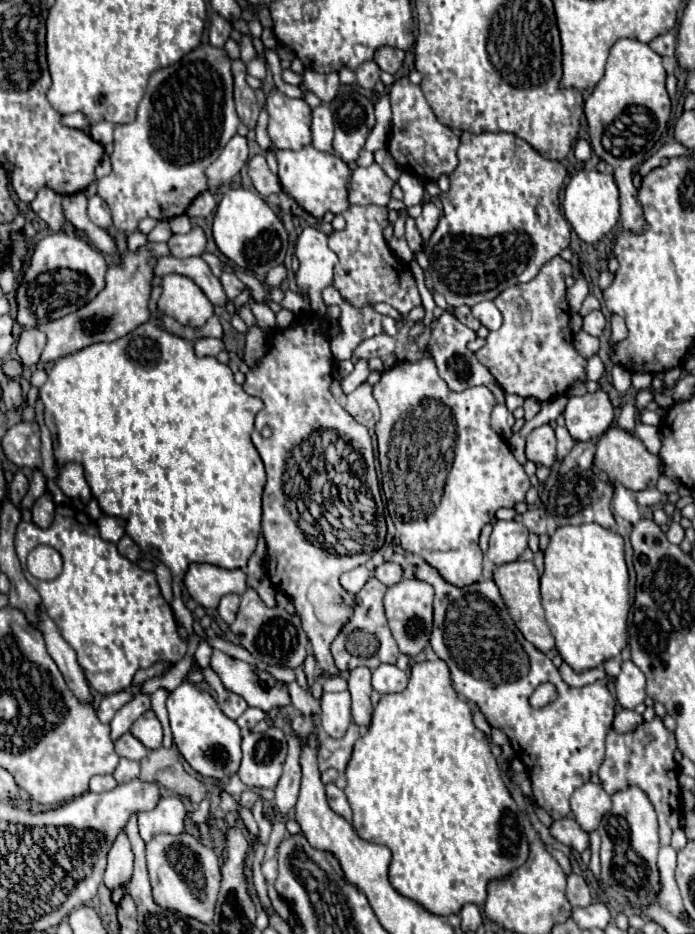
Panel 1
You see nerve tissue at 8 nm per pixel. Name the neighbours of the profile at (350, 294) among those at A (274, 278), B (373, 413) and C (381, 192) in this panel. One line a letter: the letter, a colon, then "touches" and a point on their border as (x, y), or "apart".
A: apart
B: apart
C: touches (368, 203)

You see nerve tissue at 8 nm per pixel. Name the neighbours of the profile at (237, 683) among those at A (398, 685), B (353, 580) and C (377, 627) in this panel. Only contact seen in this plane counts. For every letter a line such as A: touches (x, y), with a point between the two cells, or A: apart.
A: apart
B: apart
C: apart

